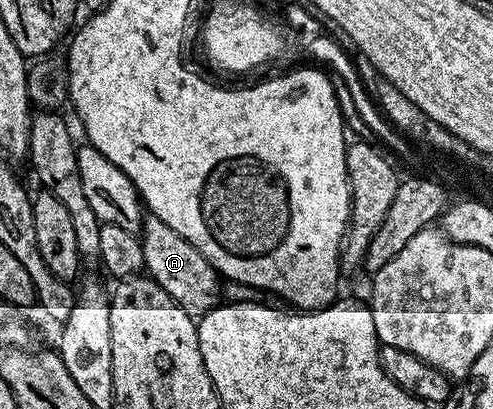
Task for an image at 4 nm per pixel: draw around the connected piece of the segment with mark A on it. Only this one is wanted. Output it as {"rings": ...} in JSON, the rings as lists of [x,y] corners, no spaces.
{"rings":[[[155,217],[145,218],[142,228],[142,253],[144,254],[144,271],[147,278],[154,280],[185,313],[199,317],[213,311],[222,299],[222,279],[216,270],[198,253],[190,241],[186,241],[170,225]]]}

